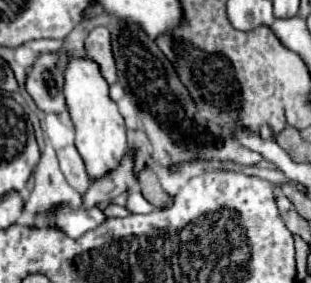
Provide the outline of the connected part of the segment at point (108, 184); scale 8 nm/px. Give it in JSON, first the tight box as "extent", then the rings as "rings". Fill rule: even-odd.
{"extent":[83,151,137,209],"rings":[[[127,151],[117,169],[95,179],[95,183],[89,187],[87,195],[83,197],[83,207],[89,209],[93,205],[107,203],[107,201],[119,197],[121,193],[135,189],[137,187],[137,173],[133,171],[133,161],[135,161],[133,151]]]}

